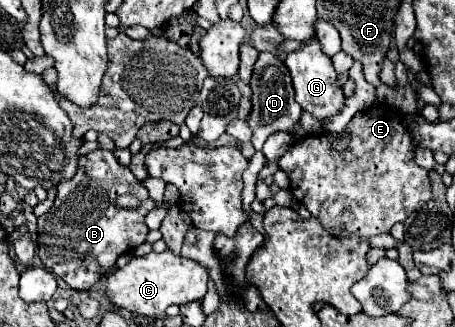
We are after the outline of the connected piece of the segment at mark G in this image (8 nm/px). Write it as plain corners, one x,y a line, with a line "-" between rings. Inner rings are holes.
315,38
303,42
299,46
299,50
287,54
285,56
285,66
289,68
291,78
293,78
295,100
301,104
303,110
313,114
317,120
327,120
327,118
335,116
343,108
345,96
343,96
343,90
341,90
341,86
337,82
337,74
333,70
331,58
321,50
321,44

